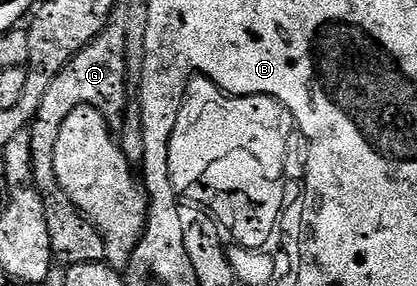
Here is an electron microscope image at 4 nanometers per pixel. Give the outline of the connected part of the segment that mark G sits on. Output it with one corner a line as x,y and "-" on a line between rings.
116,17
109,22
94,41
90,41
74,58
60,70
58,77
46,89
40,99
38,113
30,124
30,157
34,161
34,185
46,209
46,226
50,229
52,257
57,264
65,268
83,263
102,263
106,259
104,239
96,232
96,227
79,209
72,204
70,197
58,185
54,173
54,144
58,141
58,132
62,121
79,107
93,107
104,114
109,127
119,128
124,110
130,98
128,92
130,80
126,69
126,25
123,18

